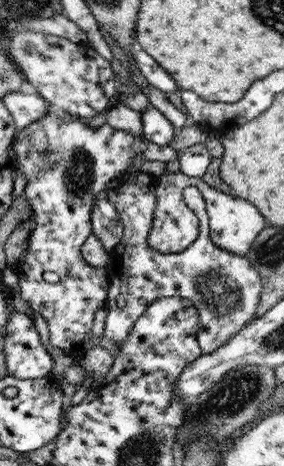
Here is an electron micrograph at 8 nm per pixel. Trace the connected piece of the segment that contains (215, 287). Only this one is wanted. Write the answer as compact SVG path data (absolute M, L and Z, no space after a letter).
M122 172L109 183L107 199L114 204L123 222L123 236L109 253L105 269L109 291L105 300L108 315L104 323L104 338L114 345L126 343L132 328L142 313L158 299L182 297L199 311L200 335L197 337L202 355L214 352L238 335L256 315L262 291L262 276L249 264L247 256L223 251L210 238L206 201L196 186L182 191L184 202L198 217L198 236L188 247L176 254L162 254L148 245L148 231L154 219L156 177L150 172Z

